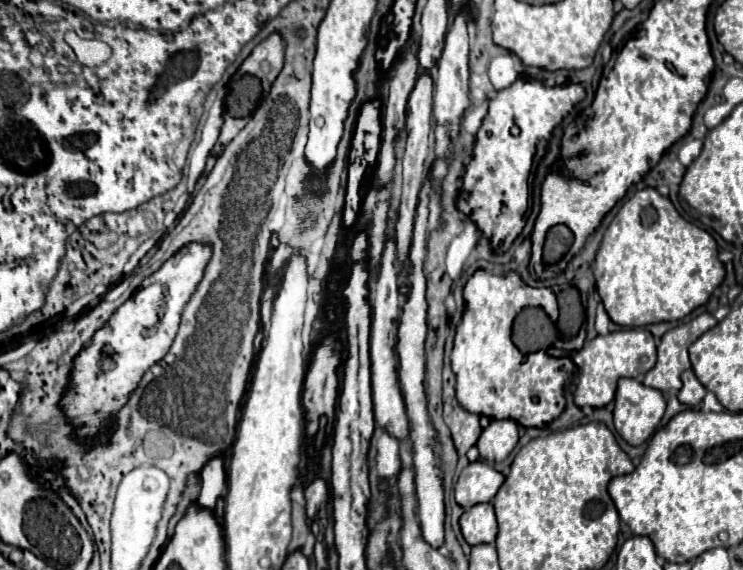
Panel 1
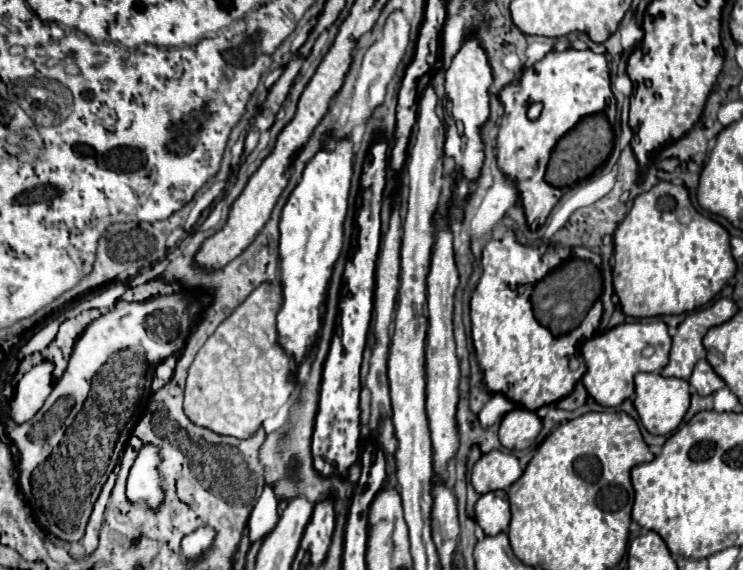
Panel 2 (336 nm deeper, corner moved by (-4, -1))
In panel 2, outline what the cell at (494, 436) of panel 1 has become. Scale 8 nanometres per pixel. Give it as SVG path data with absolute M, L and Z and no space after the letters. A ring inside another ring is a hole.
M514 408L502 418L498 438L500 444L508 450L526 450L540 434L540 428L542 422L536 412L526 408Z

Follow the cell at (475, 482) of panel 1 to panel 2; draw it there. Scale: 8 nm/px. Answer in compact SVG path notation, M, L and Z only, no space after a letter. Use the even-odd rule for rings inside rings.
M492 450L484 454L472 468L470 482L478 494L488 494L494 490L504 490L522 476L522 468L516 456Z

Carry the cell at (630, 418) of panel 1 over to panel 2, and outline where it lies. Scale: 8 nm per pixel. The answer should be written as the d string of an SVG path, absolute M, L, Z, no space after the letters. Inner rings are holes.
M640 372L634 378L636 384L636 398L634 398L634 408L640 416L642 426L658 436L658 434L670 434L678 428L682 422L688 406L690 406L690 392L688 392L688 382L682 378L664 378L658 372Z

